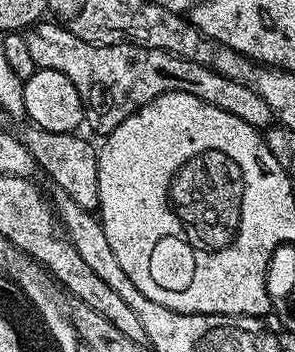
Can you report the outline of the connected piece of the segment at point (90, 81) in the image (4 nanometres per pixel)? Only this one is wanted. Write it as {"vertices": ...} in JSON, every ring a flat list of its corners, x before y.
{"vertices":[[39,21,25,32,34,66,38,69,56,69,56,73,64,73,64,77,68,77,68,81,72,81,72,85,76,85,76,93,80,93,82,98,85,126,87,128,90,126,99,137,112,134,121,123,128,121,128,117,132,117,144,105,148,105,153,99,164,93,173,91,192,93,192,97,200,97,200,101,208,101,208,105,216,105,220,109,240,117,240,121,248,121,248,125,253,127,265,129,271,126,272,114,264,97,260,97,260,93,248,89,248,85,240,85,240,81,228,81,228,77,220,77,220,73,216,73,204,65,198,65,196,61,188,61,184,57,176,57,172,53,160,49,137,47,131,43,97,47,88,41,80,41,80,37,73,35,65,26,57,27,54,23,46,22]]}

